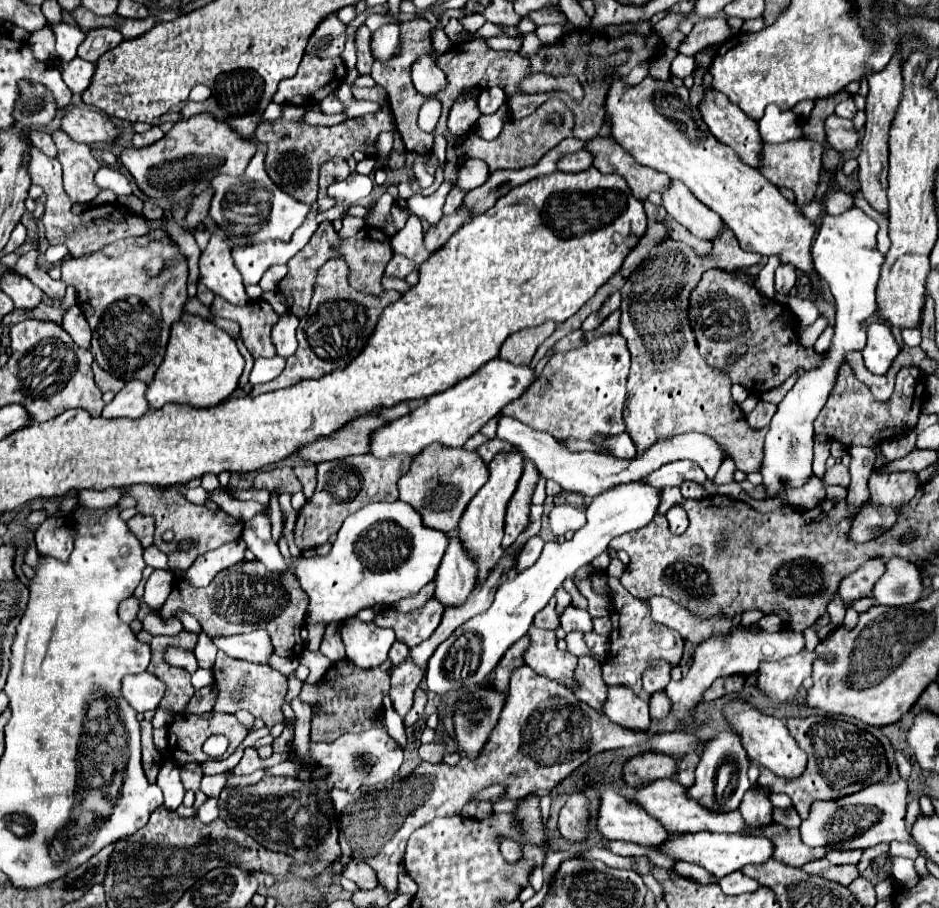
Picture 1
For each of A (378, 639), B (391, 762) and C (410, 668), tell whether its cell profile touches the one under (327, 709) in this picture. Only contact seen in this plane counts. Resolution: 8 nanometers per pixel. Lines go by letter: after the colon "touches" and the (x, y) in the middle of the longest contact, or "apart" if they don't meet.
A: touches (364, 668)
B: touches (347, 733)
C: touches (390, 681)

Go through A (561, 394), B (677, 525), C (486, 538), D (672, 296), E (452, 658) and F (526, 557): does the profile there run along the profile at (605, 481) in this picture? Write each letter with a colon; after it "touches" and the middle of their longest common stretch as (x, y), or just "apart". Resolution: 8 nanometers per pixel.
A: touches (530, 426)
B: apart
C: touches (522, 452)
D: touches (687, 432)
E: touches (615, 486)
F: apart

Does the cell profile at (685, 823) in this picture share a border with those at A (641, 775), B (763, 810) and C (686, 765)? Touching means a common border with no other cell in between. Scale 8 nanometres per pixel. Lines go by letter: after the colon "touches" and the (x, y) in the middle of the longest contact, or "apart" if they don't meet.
A: touches (647, 784)
B: touches (743, 818)
C: touches (680, 783)

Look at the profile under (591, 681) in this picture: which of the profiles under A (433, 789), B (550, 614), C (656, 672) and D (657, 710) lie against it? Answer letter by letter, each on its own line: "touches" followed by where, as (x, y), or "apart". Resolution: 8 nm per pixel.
A: touches (587, 704)
B: apart
C: apart
D: apart

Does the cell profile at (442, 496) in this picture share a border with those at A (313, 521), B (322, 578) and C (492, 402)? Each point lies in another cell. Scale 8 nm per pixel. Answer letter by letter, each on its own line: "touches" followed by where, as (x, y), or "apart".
A: touches (401, 476)
B: touches (421, 517)
C: touches (438, 442)

